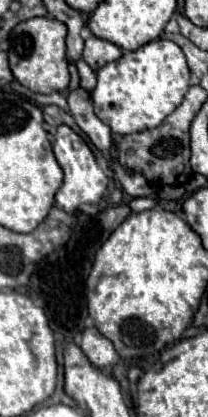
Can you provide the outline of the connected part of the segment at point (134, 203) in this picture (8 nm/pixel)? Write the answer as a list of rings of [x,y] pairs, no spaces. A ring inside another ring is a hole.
[[[138,197],[133,198],[131,200],[131,204],[129,202],[129,207],[131,207],[132,212],[140,212],[144,210],[152,209],[155,205],[157,205],[158,199],[150,198],[150,197]]]

